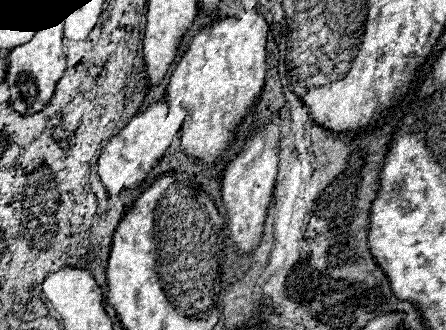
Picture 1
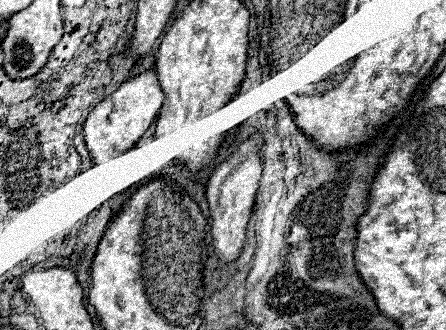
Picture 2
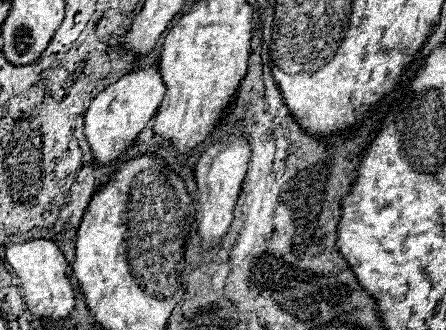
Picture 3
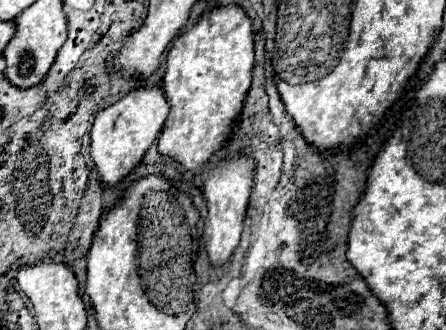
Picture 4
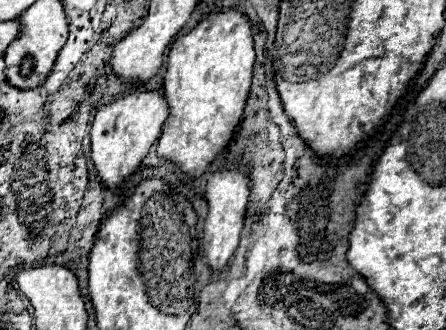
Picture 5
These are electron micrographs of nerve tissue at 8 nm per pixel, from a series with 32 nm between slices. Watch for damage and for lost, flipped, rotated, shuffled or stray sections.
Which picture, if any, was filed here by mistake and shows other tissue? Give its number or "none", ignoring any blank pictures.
none

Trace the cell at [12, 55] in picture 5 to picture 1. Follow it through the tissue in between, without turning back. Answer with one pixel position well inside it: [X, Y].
[34, 69]

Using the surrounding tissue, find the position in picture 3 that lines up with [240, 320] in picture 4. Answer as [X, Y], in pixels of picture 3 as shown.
[228, 306]

